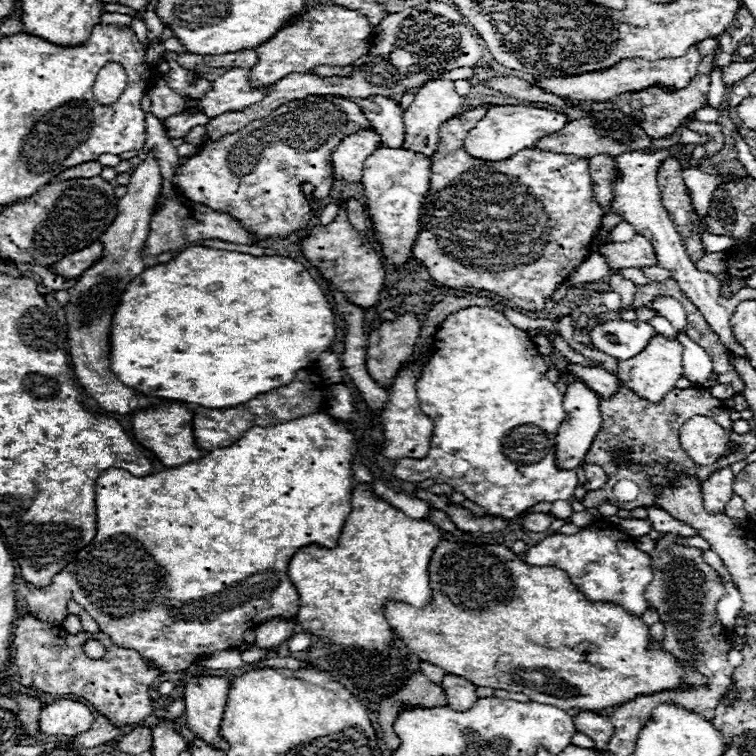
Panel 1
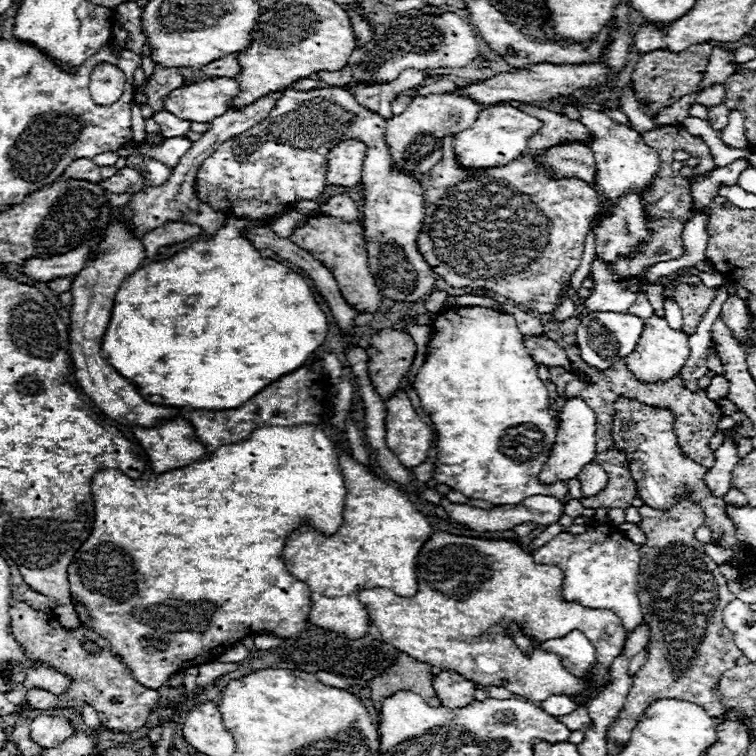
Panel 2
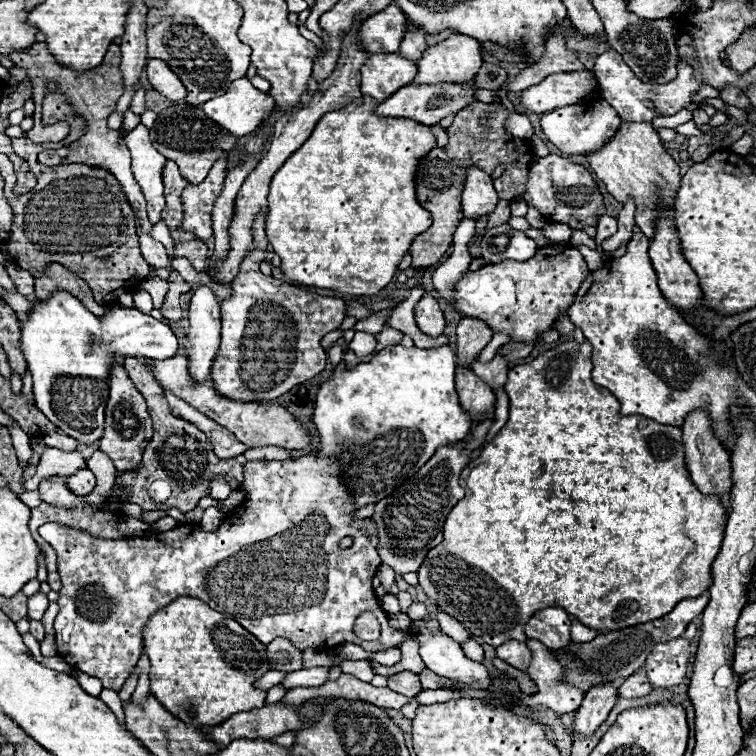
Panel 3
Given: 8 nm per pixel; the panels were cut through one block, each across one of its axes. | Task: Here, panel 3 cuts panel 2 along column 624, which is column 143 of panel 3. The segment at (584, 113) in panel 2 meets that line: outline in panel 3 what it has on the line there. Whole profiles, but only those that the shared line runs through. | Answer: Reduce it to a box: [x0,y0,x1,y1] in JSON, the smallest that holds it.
[124,124,166,224]

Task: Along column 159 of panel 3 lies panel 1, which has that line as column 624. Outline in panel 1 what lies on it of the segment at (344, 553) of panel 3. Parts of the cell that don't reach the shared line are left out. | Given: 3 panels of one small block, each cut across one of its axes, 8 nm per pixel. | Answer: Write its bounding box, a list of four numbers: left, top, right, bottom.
[524,526,652,616]

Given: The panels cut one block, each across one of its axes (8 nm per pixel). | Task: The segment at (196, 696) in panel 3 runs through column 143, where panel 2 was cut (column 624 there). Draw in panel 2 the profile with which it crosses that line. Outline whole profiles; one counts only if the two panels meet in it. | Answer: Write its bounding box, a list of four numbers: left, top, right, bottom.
[358,530,626,702]

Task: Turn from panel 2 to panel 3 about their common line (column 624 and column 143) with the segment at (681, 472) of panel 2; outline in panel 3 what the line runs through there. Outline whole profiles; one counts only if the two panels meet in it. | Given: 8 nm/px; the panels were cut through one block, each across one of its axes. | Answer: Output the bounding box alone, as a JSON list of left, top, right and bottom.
[100,362,152,472]

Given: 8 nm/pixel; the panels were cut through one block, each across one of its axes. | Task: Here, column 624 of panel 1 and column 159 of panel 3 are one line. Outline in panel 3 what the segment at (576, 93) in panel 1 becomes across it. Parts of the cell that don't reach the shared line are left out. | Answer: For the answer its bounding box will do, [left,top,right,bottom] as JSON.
[146,58,188,100]

